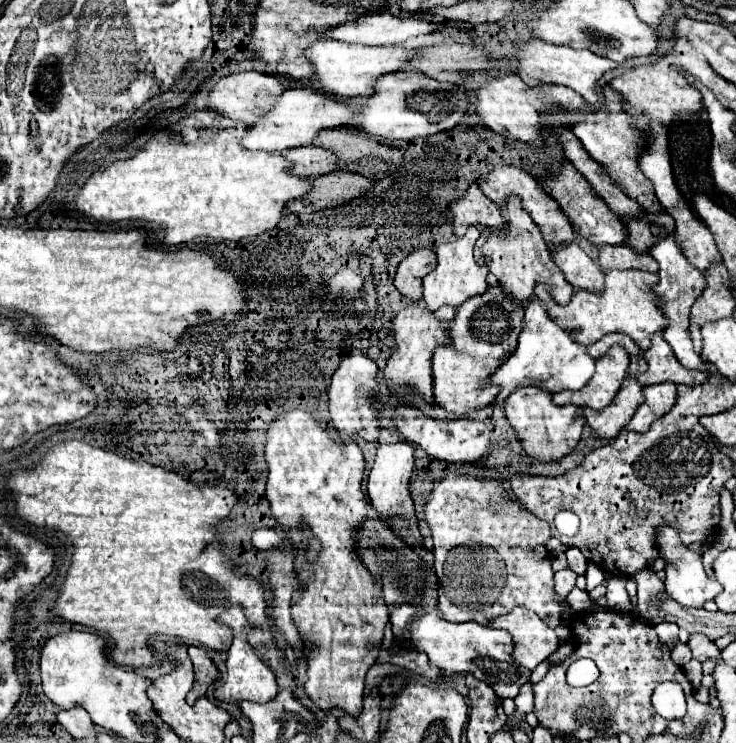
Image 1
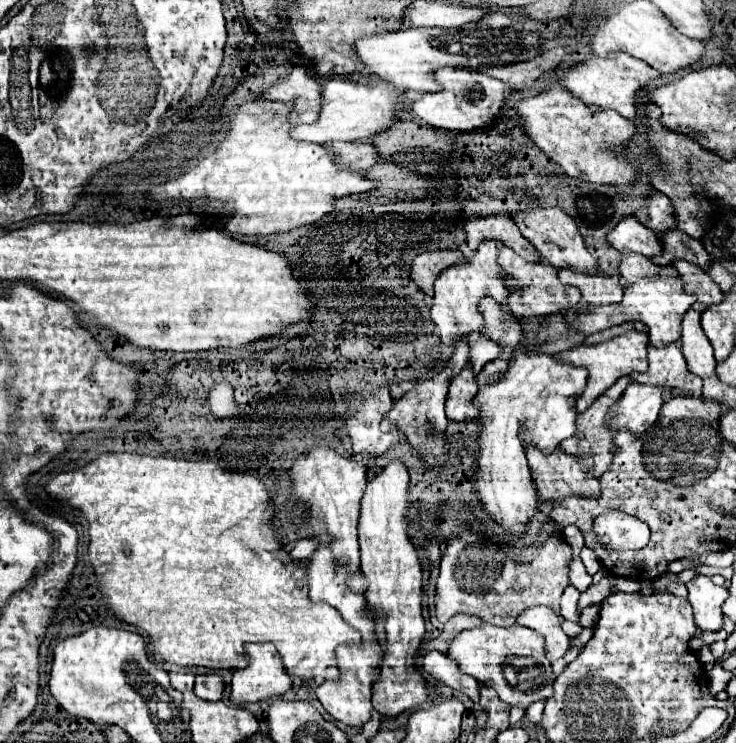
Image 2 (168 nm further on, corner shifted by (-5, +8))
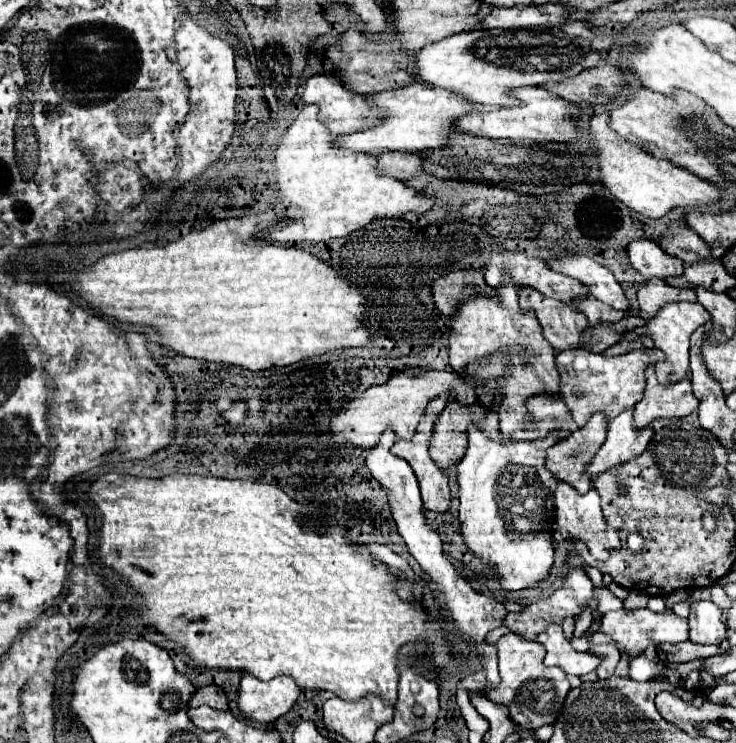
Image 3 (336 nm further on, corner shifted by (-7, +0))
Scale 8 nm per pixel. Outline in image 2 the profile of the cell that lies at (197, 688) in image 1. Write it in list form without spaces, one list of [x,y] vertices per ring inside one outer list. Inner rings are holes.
[[[197,675],[195,677],[195,695],[207,701],[217,701],[223,697],[223,681],[219,675]]]

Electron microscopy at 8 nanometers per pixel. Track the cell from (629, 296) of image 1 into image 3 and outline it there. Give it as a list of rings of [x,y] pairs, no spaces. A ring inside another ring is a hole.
[[[675,301],[663,305],[643,327],[637,327],[635,333],[645,333],[653,339],[655,347],[665,353],[667,361],[655,363],[655,371],[659,377],[659,383],[675,383],[683,379],[683,375],[689,373],[689,337],[691,333],[709,321],[709,313],[701,303],[691,303],[691,301]]]

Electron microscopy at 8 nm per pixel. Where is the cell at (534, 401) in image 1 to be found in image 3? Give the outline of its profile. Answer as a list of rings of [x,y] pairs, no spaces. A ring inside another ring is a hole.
[[[557,481],[557,491],[555,491],[555,533],[553,533],[553,539],[561,541],[561,539],[571,539],[571,537],[587,541],[591,553],[599,551],[599,549],[609,551],[611,547],[619,547],[617,533],[607,527],[607,521],[603,517],[599,493],[595,489],[591,489],[585,495],[581,495],[569,483]]]

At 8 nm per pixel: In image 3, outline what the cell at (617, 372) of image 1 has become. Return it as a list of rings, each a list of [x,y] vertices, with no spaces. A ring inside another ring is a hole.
[[[571,349],[557,353],[555,365],[561,377],[563,399],[577,427],[583,427],[589,421],[591,413],[595,413],[597,409],[605,409],[611,419],[615,413],[627,409],[627,405],[633,407],[635,403],[639,403],[639,397],[643,397],[645,389],[645,369],[657,359],[663,359],[663,353],[659,349],[637,349],[619,357],[603,357],[587,349]]]

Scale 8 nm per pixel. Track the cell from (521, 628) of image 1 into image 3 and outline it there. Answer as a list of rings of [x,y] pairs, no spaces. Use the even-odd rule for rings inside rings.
[[[559,623],[549,625],[545,631],[541,631],[535,641],[543,643],[547,649],[545,665],[557,665],[569,675],[585,675],[593,669],[597,669],[599,659],[591,653],[579,653],[571,647],[569,639],[563,635],[563,629]]]

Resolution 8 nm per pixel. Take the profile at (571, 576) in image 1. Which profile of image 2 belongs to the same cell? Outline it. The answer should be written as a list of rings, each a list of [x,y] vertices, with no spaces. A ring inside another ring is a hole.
[[[569,585],[561,597],[561,617],[565,617],[567,621],[577,621],[579,613],[577,613],[577,599],[579,599],[579,591]]]

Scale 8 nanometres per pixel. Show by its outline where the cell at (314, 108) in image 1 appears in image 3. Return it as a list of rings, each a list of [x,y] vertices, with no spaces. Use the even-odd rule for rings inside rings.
[[[411,83],[405,87],[395,87],[395,89],[385,89],[379,93],[363,95],[367,105],[371,109],[379,111],[375,127],[359,129],[355,133],[339,135],[333,139],[333,145],[339,149],[351,149],[351,151],[361,151],[367,155],[379,155],[385,151],[425,151],[425,149],[435,149],[445,145],[445,135],[449,133],[451,121],[471,109],[469,101],[463,101],[463,97],[453,97],[447,93],[447,89],[435,89],[423,83]]]

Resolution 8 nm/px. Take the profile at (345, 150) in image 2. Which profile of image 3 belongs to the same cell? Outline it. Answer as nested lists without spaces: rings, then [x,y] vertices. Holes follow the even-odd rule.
[[[387,151],[387,153],[379,153],[375,159],[377,159],[379,175],[387,175],[403,181],[421,173],[421,157],[417,153]]]

